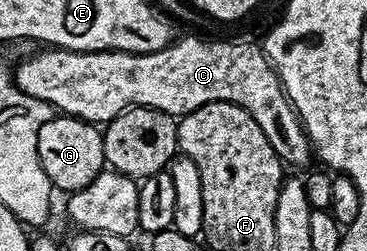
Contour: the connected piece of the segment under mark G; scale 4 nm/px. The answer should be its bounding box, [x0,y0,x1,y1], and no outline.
[37,116,105,192]

